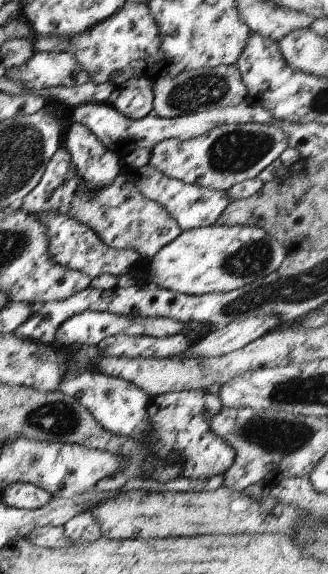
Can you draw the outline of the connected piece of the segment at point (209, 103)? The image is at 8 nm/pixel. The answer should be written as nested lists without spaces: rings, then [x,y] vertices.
[[[218,65],[179,72],[173,78],[157,78],[152,82],[152,113],[159,118],[176,118],[203,108],[222,108],[248,100],[237,66]]]

